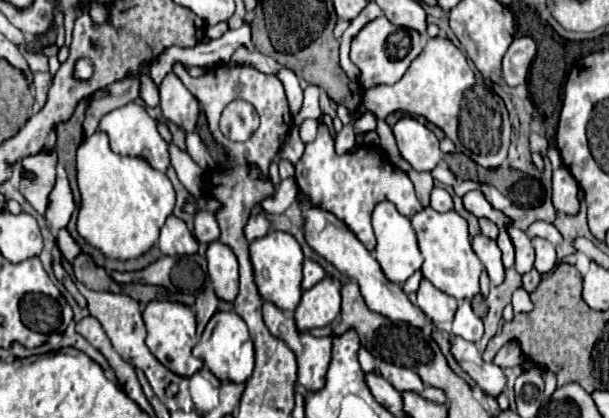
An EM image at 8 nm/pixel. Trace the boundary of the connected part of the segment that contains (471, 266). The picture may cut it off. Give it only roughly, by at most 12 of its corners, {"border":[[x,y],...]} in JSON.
{"border":[[454,210],[412,218],[424,278],[456,300],[480,290],[482,262]]}

